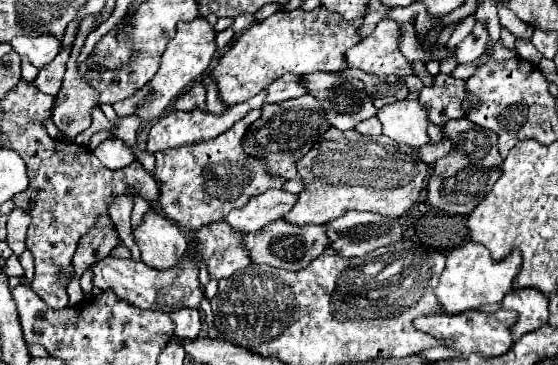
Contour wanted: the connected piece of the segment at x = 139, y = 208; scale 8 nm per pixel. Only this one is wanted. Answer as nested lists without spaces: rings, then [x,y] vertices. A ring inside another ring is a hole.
[[[134,196],[134,207],[131,214],[131,225],[135,229],[142,221],[142,218],[149,208],[149,203],[143,200],[141,196]]]

